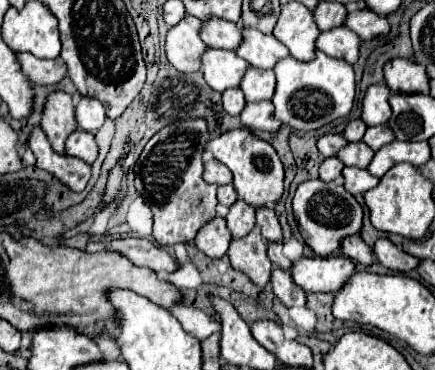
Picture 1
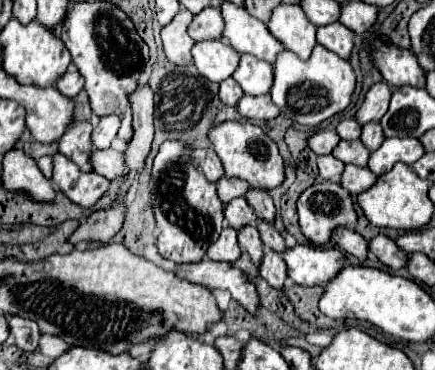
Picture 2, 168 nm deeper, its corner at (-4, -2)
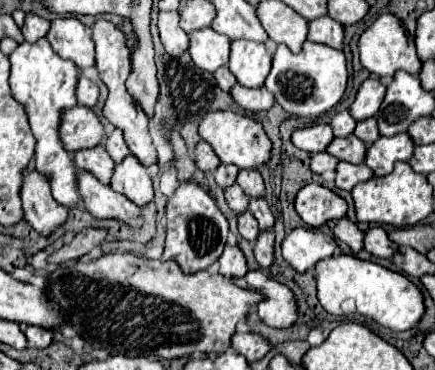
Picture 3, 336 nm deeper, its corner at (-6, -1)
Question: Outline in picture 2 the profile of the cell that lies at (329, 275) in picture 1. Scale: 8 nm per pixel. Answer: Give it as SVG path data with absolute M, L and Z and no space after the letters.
M296 245L284 251L288 275L296 285L316 287L330 283L346 265L346 255L338 247Z

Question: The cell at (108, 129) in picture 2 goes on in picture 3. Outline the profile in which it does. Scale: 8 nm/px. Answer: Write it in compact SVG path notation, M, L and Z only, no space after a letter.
M116 128L114 132L110 132L108 134L108 138L106 138L106 150L108 150L108 154L114 158L114 162L118 164L118 162L122 162L128 154L130 154L130 150L128 150L128 146L126 146L126 142L124 142L124 136L122 136L122 132Z

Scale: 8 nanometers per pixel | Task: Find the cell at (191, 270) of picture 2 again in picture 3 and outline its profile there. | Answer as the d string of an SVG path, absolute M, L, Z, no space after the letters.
M262 270L248 272L246 278L234 278L236 286L258 290L266 294L266 302L258 304L258 316L262 322L274 328L290 328L298 318L298 302L294 298L294 292L286 286L276 282L274 278L266 276Z

